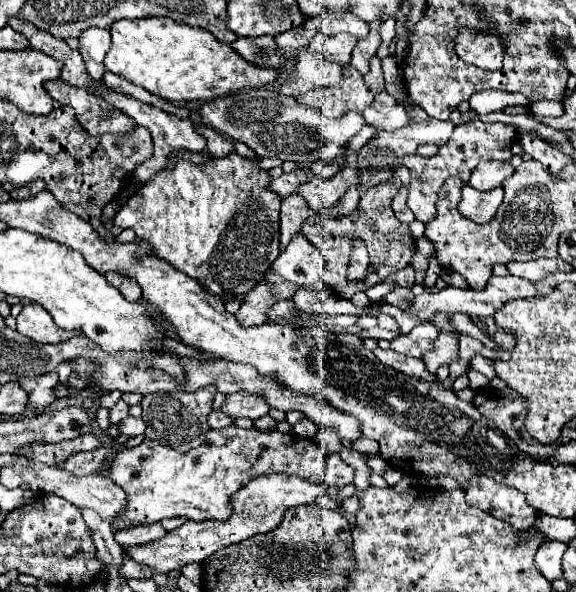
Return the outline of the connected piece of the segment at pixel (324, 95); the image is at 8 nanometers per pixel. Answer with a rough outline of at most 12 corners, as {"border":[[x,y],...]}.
{"border":[[351,65],[339,85],[309,89],[295,99],[329,119],[363,113],[373,103]]}

